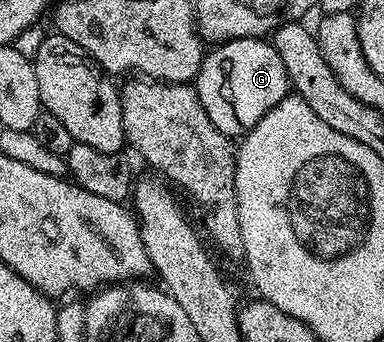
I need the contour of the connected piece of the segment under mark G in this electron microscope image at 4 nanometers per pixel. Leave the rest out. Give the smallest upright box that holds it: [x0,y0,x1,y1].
[193,38,288,138]

